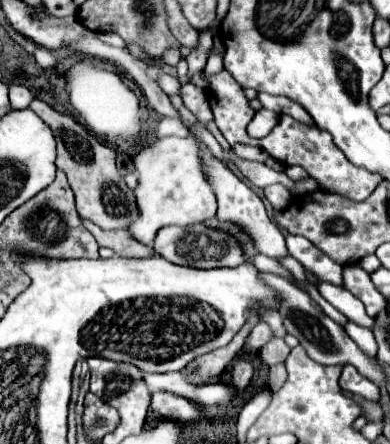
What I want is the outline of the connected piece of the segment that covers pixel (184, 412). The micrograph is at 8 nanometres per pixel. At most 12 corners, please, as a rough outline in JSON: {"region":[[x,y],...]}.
{"region":[[152,391],[150,409],[162,419],[196,423],[194,401]]}

